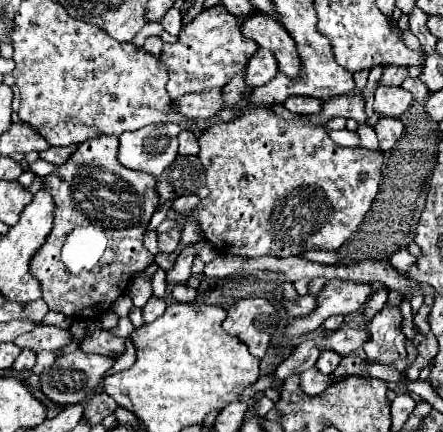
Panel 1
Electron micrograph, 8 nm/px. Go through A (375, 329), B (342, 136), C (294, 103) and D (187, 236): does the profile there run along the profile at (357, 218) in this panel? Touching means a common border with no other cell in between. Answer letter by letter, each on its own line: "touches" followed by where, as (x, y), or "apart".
A: apart
B: touches (339, 144)
C: touches (316, 113)
D: touches (198, 224)

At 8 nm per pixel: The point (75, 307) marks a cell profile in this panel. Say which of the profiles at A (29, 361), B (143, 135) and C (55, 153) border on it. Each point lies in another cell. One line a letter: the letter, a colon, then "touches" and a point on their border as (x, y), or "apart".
A: apart
B: touches (128, 167)
C: touches (70, 156)

